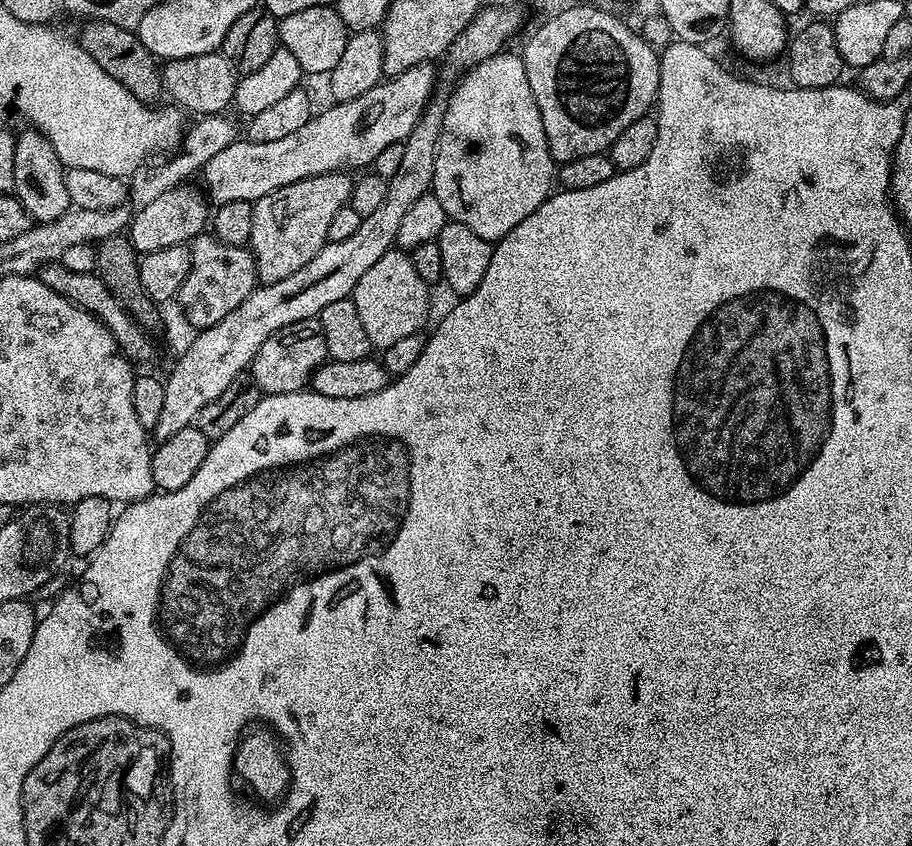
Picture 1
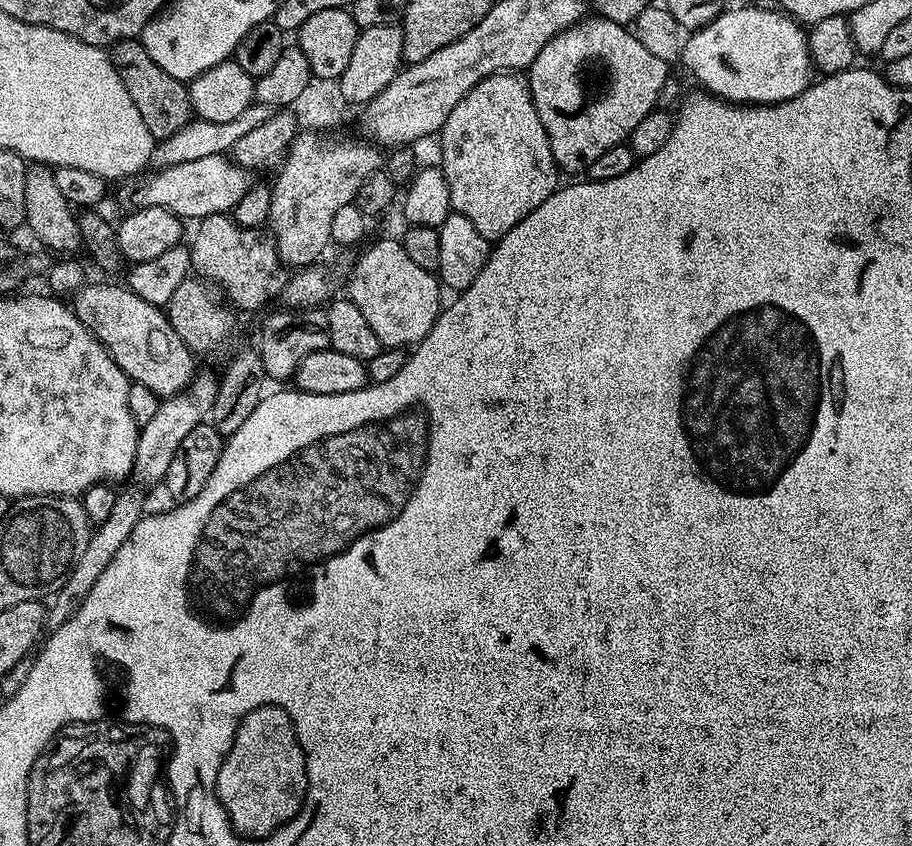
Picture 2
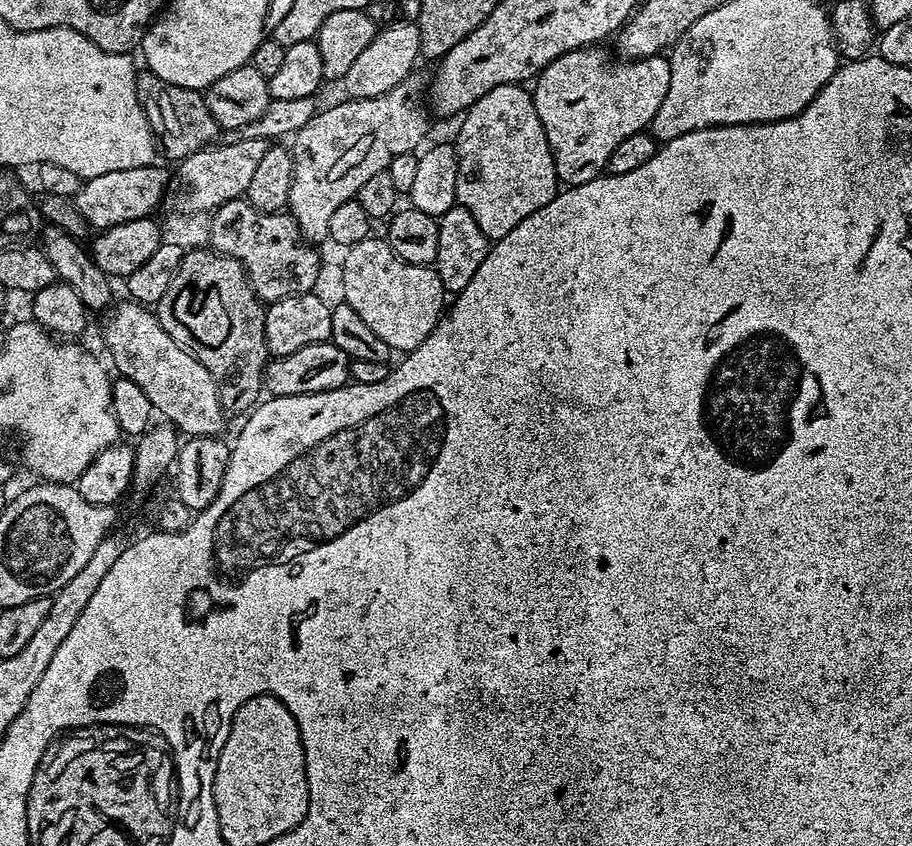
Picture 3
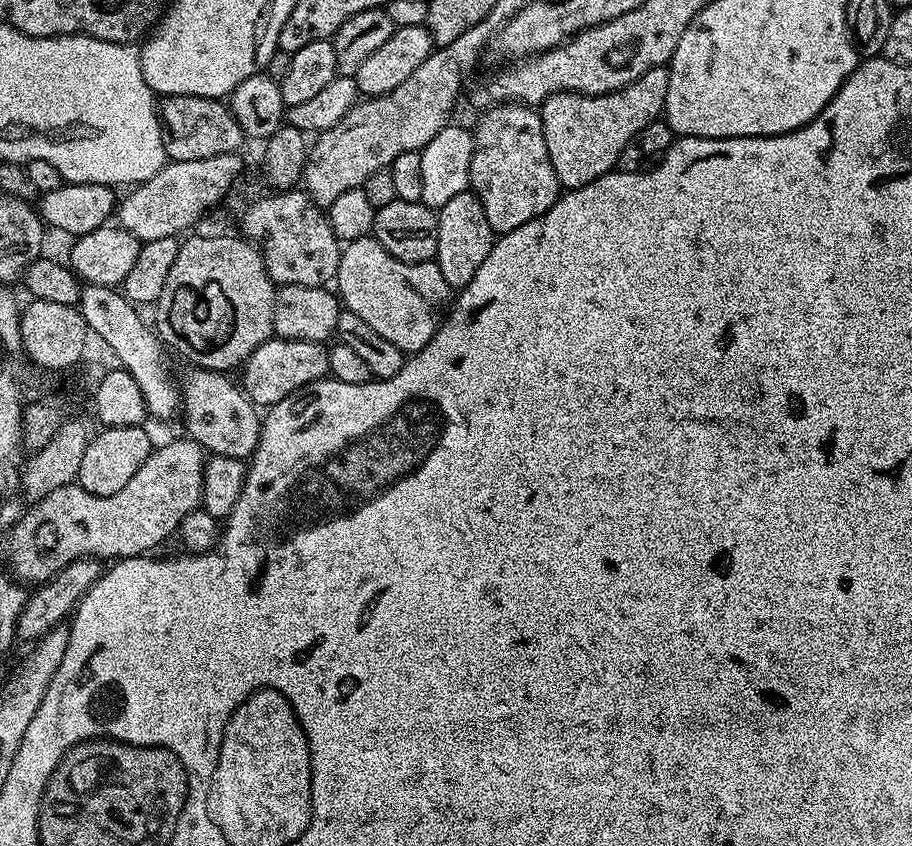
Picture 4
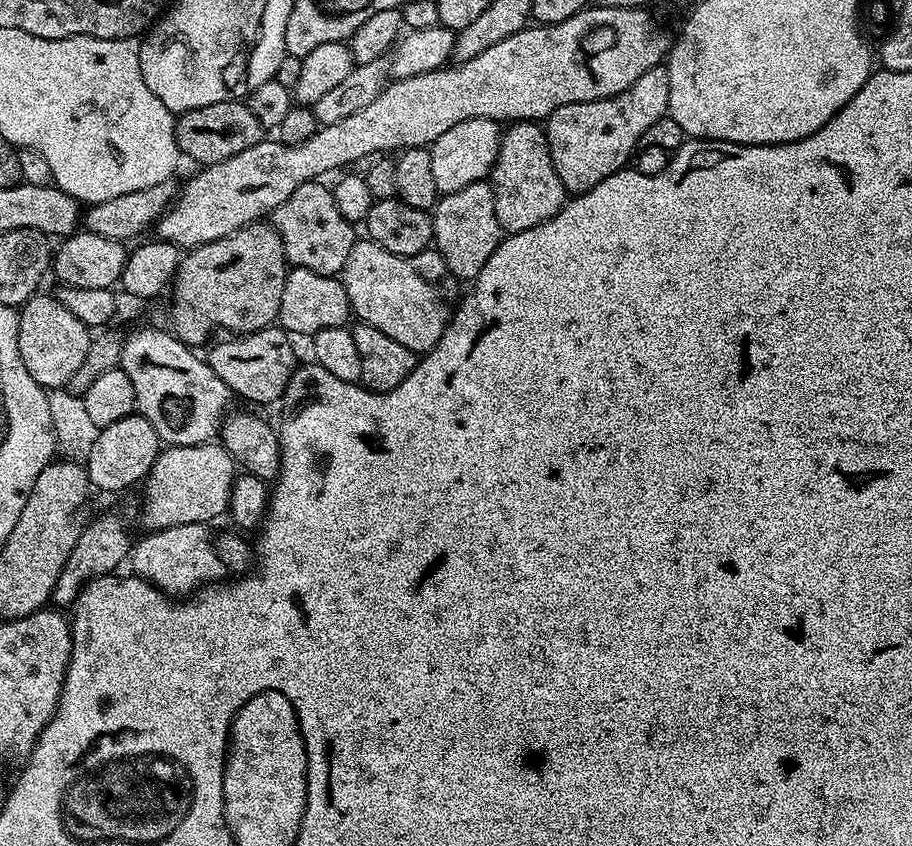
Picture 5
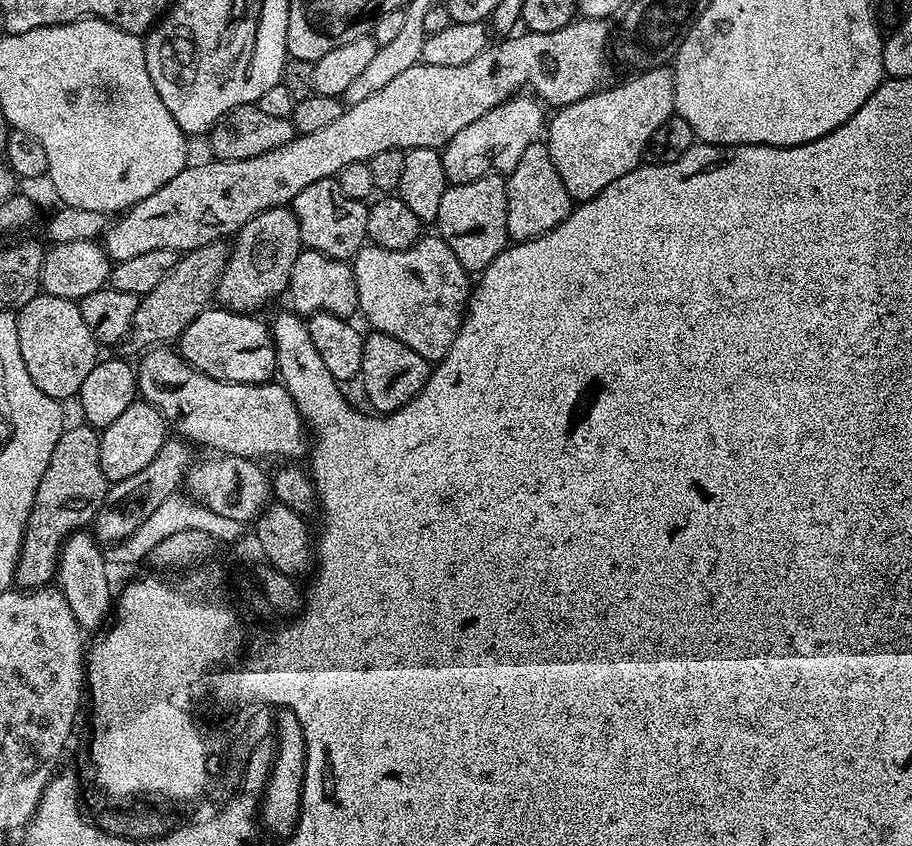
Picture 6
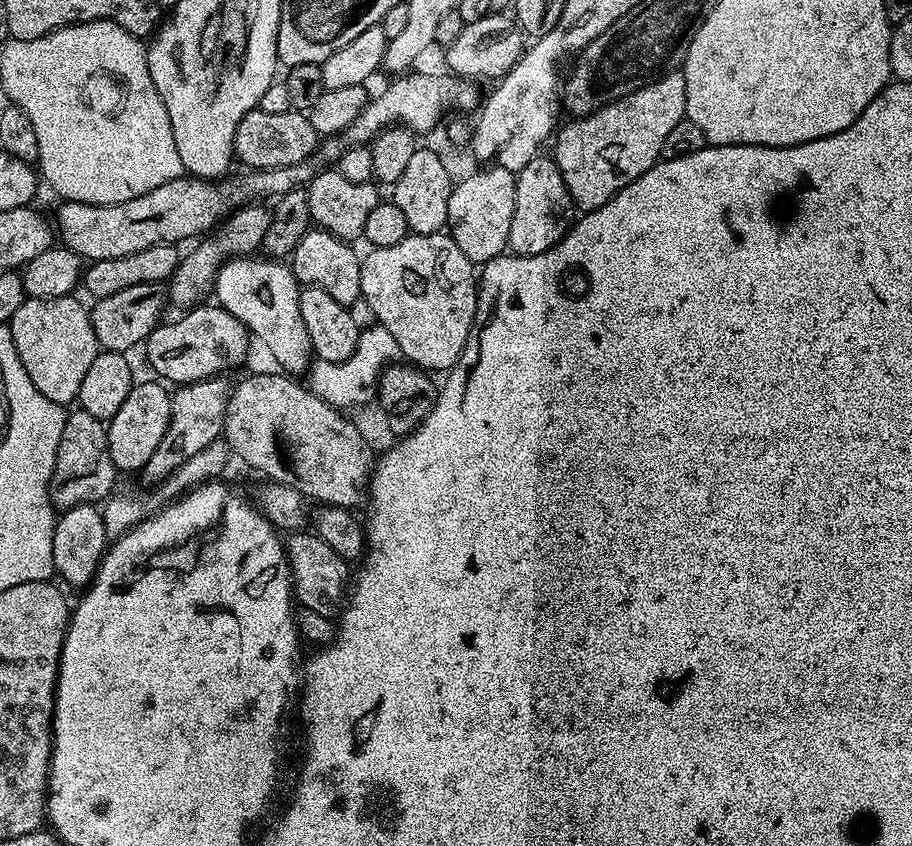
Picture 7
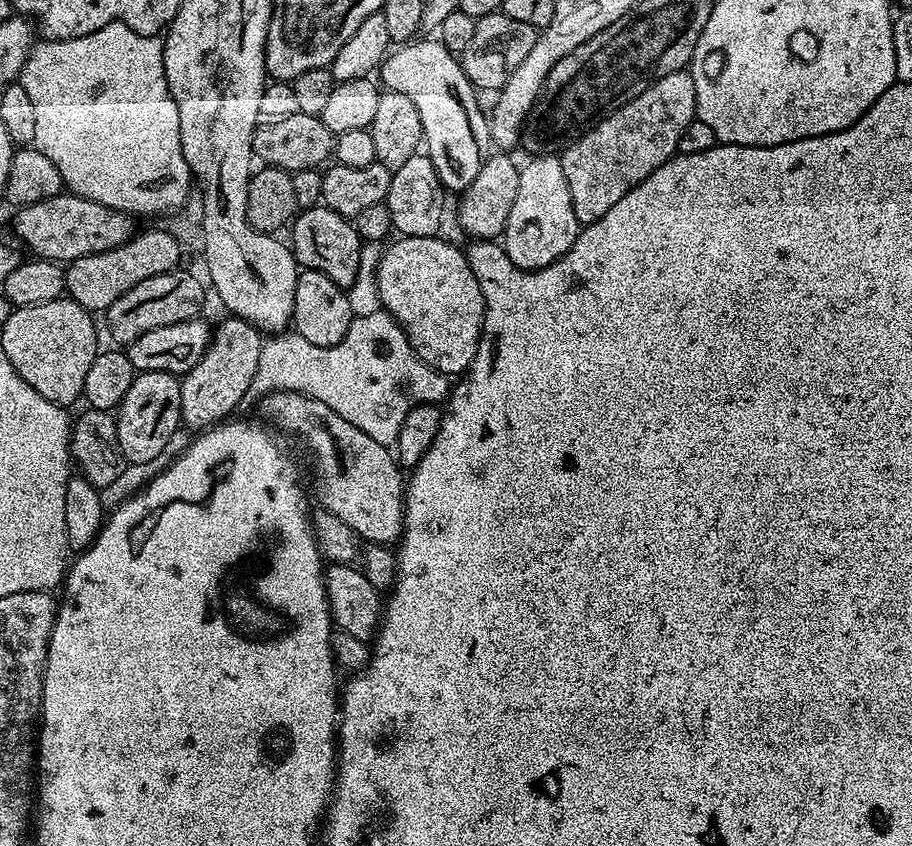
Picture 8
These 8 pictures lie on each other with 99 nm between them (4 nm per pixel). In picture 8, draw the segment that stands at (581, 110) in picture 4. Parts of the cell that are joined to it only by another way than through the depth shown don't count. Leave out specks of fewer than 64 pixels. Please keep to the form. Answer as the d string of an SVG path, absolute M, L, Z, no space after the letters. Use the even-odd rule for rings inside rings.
M685 70L654 81L638 98L626 102L626 106L614 110L583 136L571 141L559 158L578 222L582 226L598 222L614 202L677 155L682 130L695 119L694 78L691 71Z

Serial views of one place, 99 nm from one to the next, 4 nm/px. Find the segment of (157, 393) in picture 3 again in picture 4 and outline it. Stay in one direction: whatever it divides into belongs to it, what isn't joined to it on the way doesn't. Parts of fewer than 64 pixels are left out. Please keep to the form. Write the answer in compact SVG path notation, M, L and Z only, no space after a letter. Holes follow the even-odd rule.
M192 370L182 380L182 417L189 437L195 440L205 453L247 461L258 446L262 416L257 405L248 399L241 385L225 373Z

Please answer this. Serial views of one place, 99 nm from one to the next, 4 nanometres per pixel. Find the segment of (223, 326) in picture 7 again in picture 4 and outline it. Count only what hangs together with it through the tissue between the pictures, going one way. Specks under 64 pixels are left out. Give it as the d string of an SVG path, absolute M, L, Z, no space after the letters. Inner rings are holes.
M273 338L258 346L258 350L254 350L254 354L250 354L244 361L242 388L253 404L271 406L294 394L297 388L325 379L329 375L329 366L328 348L323 343Z

